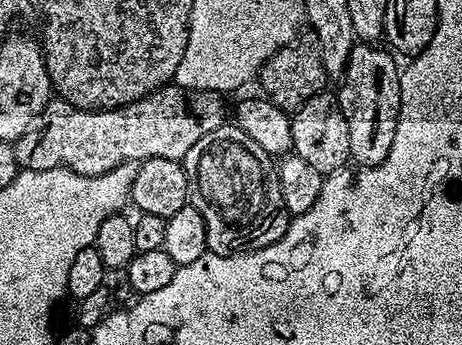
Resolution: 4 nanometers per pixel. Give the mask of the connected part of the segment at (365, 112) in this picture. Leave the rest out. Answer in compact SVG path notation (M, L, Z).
M372 42L353 43L344 75L338 80L338 99L350 126L350 160L361 168L378 166L390 154L400 113L401 65L396 65L397 57L387 47L376 47L380 46Z

